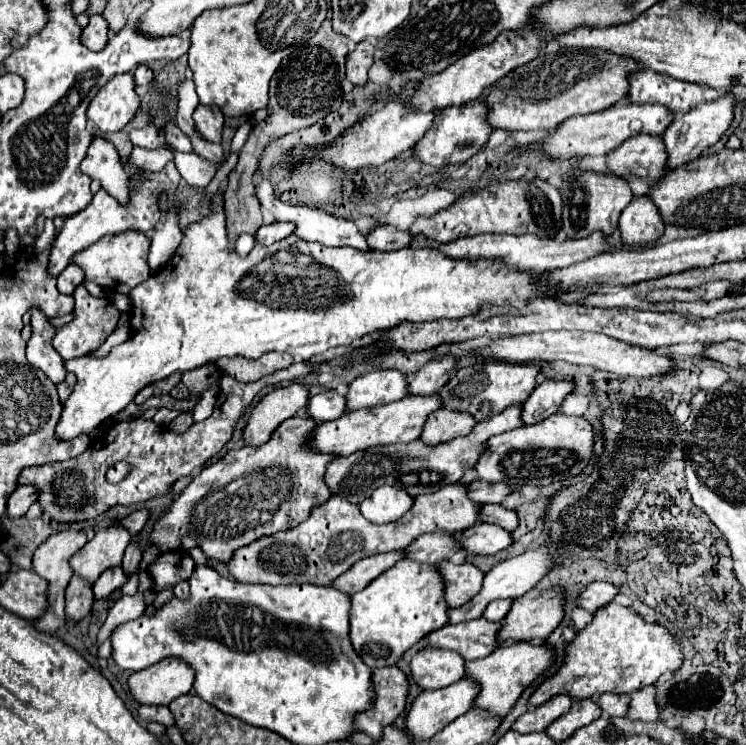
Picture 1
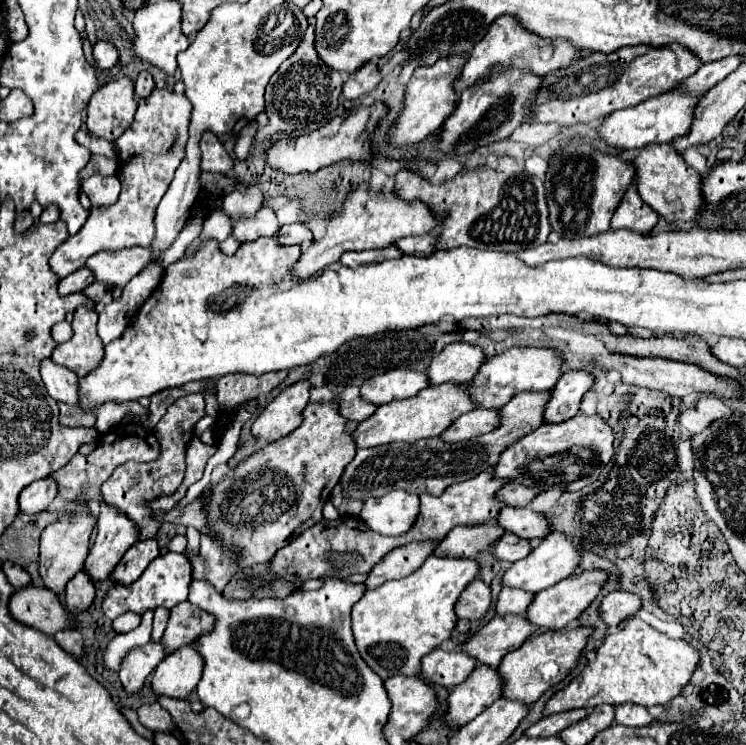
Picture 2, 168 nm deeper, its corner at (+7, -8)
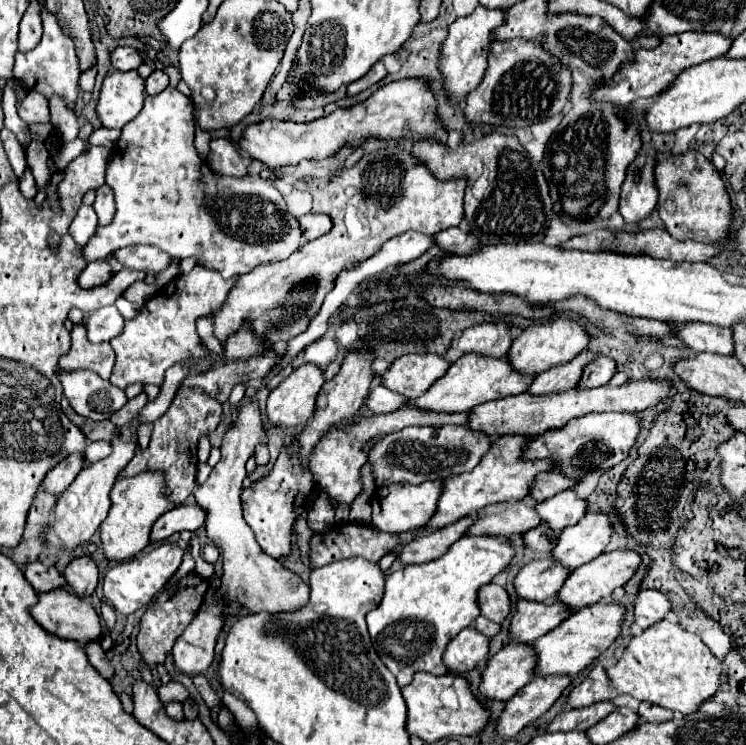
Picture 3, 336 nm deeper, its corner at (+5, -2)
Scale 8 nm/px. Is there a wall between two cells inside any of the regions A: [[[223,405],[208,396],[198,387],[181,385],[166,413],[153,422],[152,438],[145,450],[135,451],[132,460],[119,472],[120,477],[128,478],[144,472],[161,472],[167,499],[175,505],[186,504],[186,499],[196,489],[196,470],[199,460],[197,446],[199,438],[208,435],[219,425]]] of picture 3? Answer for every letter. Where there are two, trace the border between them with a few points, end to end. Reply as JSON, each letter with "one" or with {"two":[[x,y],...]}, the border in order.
{"A":"one"}

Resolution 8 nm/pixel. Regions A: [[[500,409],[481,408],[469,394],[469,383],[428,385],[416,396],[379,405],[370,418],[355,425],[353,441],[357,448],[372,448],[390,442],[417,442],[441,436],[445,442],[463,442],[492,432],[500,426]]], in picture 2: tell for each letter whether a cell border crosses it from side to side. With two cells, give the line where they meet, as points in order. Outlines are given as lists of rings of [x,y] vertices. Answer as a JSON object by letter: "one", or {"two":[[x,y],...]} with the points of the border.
{"A":{"two":[[478,407],[462,413],[441,435]]}}

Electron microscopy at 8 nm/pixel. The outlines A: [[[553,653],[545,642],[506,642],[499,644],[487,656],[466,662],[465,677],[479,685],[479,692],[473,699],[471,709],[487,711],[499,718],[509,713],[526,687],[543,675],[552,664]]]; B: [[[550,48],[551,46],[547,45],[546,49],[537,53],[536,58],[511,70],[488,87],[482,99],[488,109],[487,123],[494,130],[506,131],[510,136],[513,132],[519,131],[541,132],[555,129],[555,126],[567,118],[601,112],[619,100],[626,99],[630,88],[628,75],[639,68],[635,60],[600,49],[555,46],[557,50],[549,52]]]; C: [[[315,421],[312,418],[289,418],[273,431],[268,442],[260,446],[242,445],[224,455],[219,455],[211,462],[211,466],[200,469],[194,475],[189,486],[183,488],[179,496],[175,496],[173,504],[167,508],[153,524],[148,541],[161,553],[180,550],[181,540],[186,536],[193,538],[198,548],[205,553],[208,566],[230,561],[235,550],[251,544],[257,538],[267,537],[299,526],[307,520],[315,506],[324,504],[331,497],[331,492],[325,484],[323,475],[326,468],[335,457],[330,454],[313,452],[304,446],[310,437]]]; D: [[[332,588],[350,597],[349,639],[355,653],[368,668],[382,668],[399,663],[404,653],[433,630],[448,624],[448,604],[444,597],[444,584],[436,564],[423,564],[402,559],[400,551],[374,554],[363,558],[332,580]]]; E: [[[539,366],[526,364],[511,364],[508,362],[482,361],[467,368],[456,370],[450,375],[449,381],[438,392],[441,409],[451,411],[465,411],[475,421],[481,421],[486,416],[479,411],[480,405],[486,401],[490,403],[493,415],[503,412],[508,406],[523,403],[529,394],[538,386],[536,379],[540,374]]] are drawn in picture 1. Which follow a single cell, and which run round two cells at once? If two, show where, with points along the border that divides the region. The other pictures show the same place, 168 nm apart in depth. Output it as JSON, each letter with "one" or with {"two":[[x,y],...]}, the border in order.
{"A":"one","B":"one","C":"one","D":{"two":[[401,559],[385,569],[350,597]]},"E":"one"}

